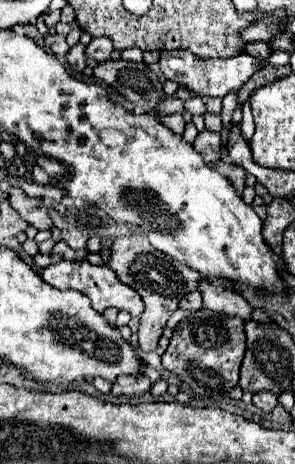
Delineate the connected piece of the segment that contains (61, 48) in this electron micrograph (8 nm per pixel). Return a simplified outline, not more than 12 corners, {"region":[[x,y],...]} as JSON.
{"region":[[47,34],[45,46],[59,58],[69,50],[65,36]]}

